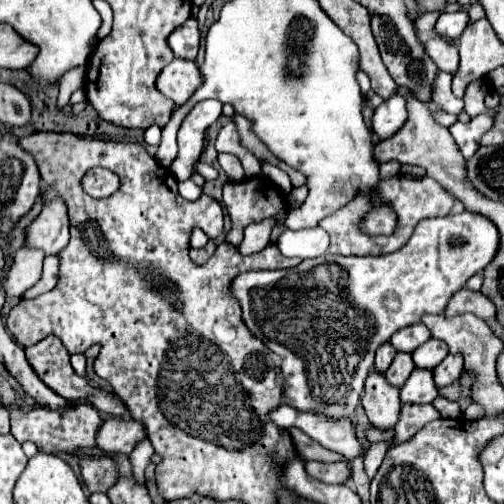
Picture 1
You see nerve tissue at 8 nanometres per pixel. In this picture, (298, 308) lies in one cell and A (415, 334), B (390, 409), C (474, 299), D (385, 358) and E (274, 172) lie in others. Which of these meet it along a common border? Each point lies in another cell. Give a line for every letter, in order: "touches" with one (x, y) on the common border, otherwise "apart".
A: touches (403, 327)
B: touches (363, 385)
C: touches (450, 298)
D: touches (375, 352)
E: apart

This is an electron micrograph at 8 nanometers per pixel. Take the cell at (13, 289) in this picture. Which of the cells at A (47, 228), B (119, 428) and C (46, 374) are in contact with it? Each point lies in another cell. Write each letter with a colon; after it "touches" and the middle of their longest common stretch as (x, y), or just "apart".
A: touches (35, 248)
B: apart
C: apart

